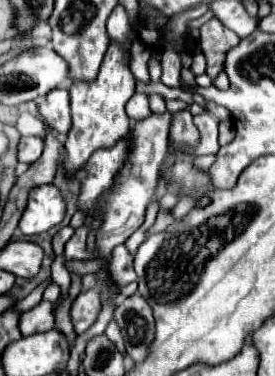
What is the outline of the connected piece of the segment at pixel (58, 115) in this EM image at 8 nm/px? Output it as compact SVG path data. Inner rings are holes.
M55 89L47 95L47 103L39 107L39 113L43 115L43 121L51 125L57 133L67 135L71 129L71 115L69 115L69 91L67 89Z

